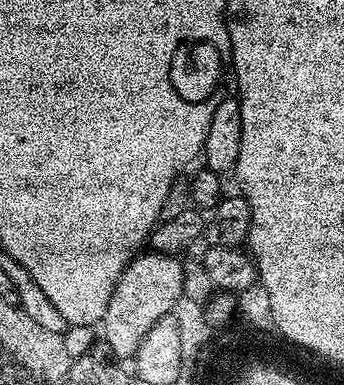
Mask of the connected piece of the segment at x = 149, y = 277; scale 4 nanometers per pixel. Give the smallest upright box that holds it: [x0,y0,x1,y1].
[108,256,183,353]

